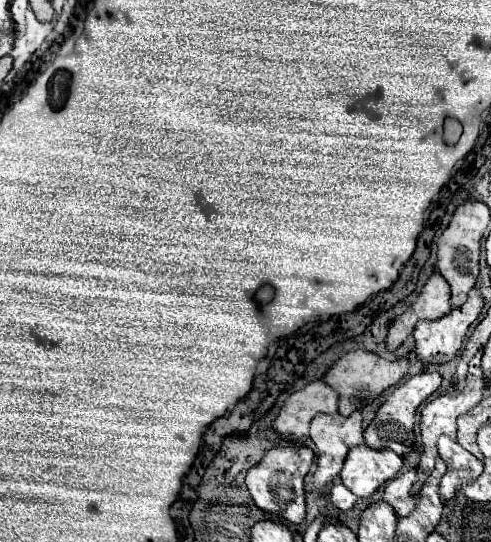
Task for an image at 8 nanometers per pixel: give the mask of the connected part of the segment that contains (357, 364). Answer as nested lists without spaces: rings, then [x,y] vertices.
[[[356,349],[356,351],[350,351],[338,359],[338,363],[324,375],[324,383],[328,383],[340,395],[338,397],[338,413],[350,415],[352,411],[360,411],[362,407],[370,405],[388,387],[396,385],[406,375],[406,371],[408,371],[408,359],[386,361],[374,353]]]

